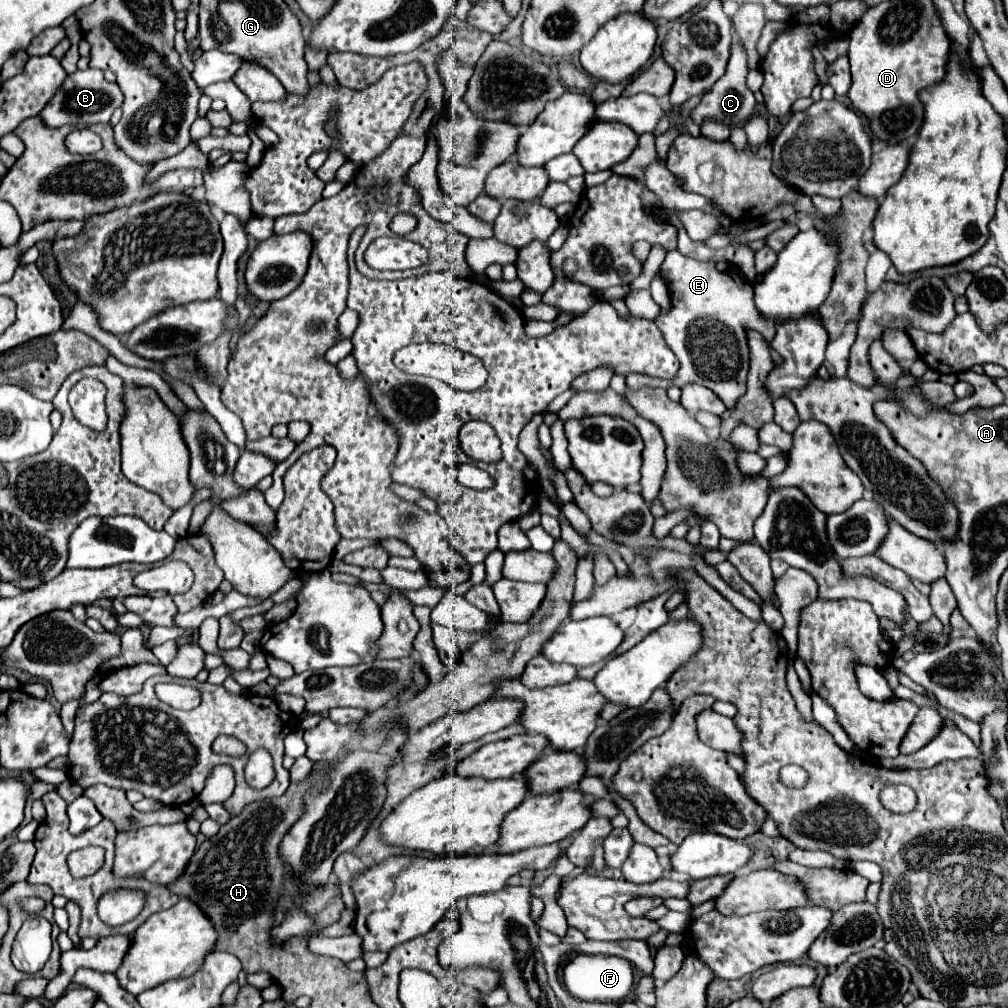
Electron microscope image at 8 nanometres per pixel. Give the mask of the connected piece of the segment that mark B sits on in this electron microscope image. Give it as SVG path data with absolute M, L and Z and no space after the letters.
M87 68L85 72L77 70L77 72L69 74L67 80L63 80L63 84L55 92L55 96L47 102L43 112L39 112L39 118L49 128L59 128L65 124L85 128L85 126L93 126L99 122L109 122L113 110L119 108L121 104L123 104L123 94L121 94L119 86L115 82L113 84L107 82L103 78L101 70Z

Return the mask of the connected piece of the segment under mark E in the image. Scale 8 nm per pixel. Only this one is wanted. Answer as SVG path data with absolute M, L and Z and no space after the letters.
M675 250L675 252L667 252L667 258L661 266L661 272L669 280L669 292L671 292L671 306L673 308L667 314L659 314L655 318L655 324L659 326L663 340L669 346L669 350L677 356L679 372L673 380L662 380L644 374L630 373L625 378L627 386L631 390L639 390L641 386L649 386L649 384L655 386L655 388L657 386L659 388L669 388L669 386L683 388L685 384L695 382L695 384L703 384L705 388L711 388L725 402L727 408L733 408L735 400L739 396L743 396L743 392L745 392L745 380L747 380L747 372L749 372L747 330L759 332L767 340L767 344L771 344L771 340L775 336L775 324L771 324L769 320L763 320L763 316L759 316L755 302L751 300L753 286L729 262L699 262L699 260L687 258L679 250Z

